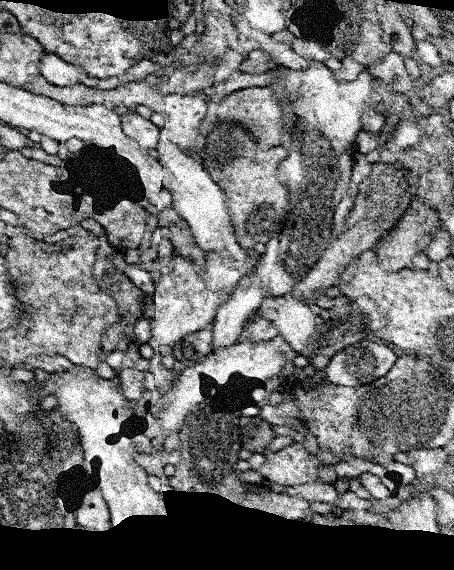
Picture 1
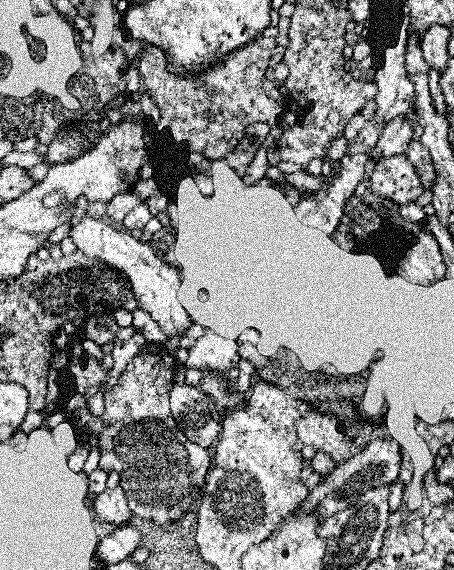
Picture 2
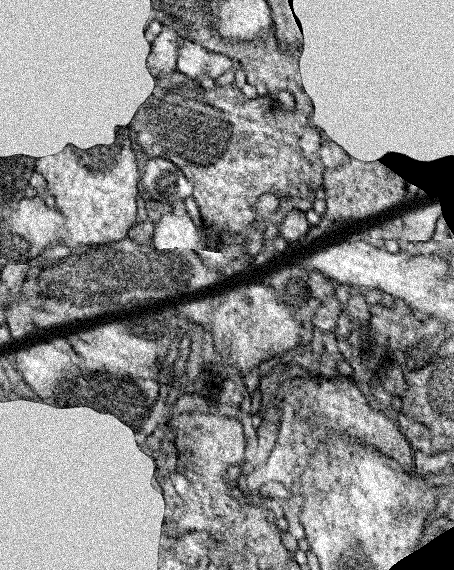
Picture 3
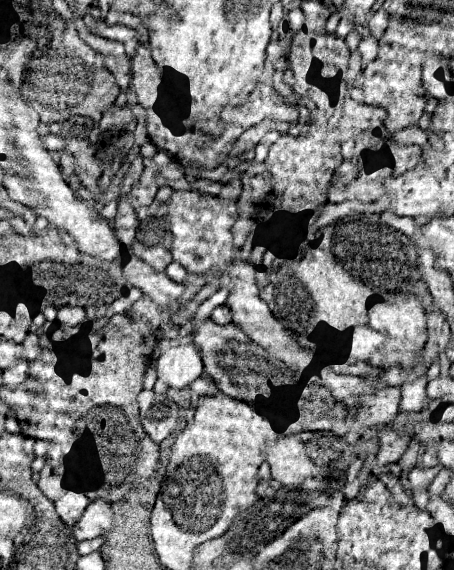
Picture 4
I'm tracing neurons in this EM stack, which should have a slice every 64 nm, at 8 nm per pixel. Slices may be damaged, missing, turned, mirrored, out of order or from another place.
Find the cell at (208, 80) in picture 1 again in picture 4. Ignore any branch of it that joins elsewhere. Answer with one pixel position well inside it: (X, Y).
(405, 158)

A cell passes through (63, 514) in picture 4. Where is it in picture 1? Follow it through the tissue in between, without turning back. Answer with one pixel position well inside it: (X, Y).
(425, 460)

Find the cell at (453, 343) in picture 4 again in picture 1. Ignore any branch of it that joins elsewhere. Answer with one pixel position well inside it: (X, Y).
(311, 50)

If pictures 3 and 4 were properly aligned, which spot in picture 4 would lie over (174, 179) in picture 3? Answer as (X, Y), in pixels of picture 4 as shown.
(150, 411)

